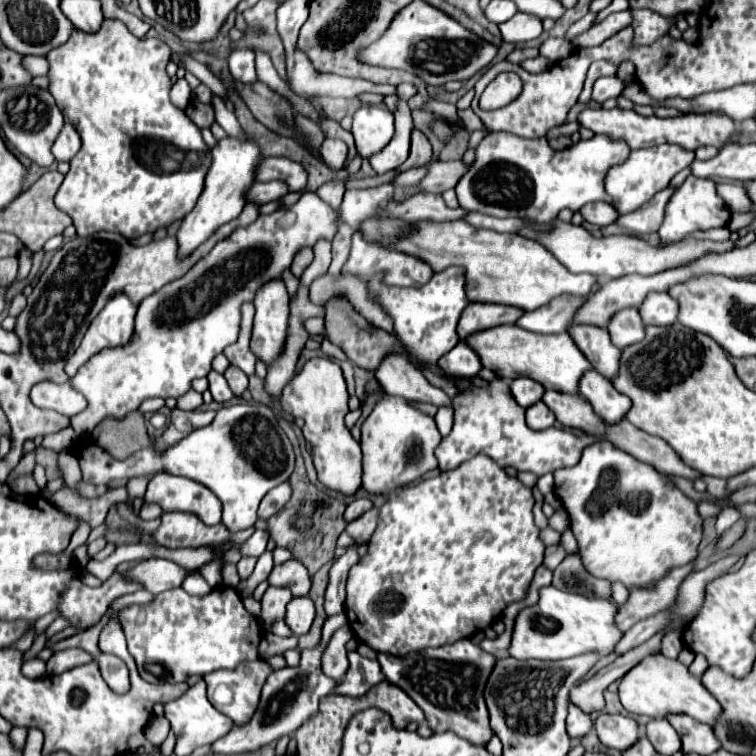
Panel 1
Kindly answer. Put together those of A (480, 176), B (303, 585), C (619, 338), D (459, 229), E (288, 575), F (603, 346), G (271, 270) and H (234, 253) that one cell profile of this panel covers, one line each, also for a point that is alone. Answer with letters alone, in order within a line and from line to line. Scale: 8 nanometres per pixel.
A
B E
C
D
F
G H

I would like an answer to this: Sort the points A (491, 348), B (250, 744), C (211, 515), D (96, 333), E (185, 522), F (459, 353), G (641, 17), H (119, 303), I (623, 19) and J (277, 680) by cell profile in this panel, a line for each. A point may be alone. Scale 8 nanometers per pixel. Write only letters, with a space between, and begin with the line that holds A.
A
B J
C
D H
E
F
G
I

